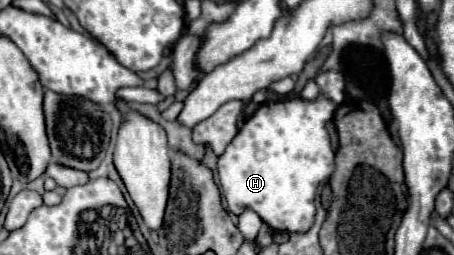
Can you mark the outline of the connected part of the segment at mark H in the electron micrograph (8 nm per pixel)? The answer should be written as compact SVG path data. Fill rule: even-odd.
M322 94L314 102L302 98L282 98L260 104L256 112L244 120L236 138L218 158L220 192L226 198L228 212L240 216L244 210L252 210L276 232L308 232L316 216L316 188L334 172L334 150L330 146L330 136L324 126L326 120L334 116L334 110L336 104L326 100Z

